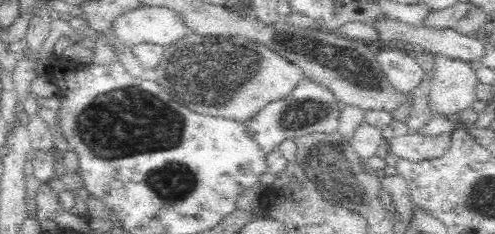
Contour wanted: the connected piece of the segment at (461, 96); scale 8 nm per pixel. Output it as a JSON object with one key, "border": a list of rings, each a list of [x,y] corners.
{"border":[[[434,54],[434,62],[436,63],[434,73],[429,79],[429,114],[455,121],[460,111],[465,111],[465,109],[469,107],[471,108],[472,104],[476,101],[472,95],[472,90],[479,81],[475,78],[475,74],[473,74],[473,70],[469,68],[468,63],[452,60],[441,54]]]}

